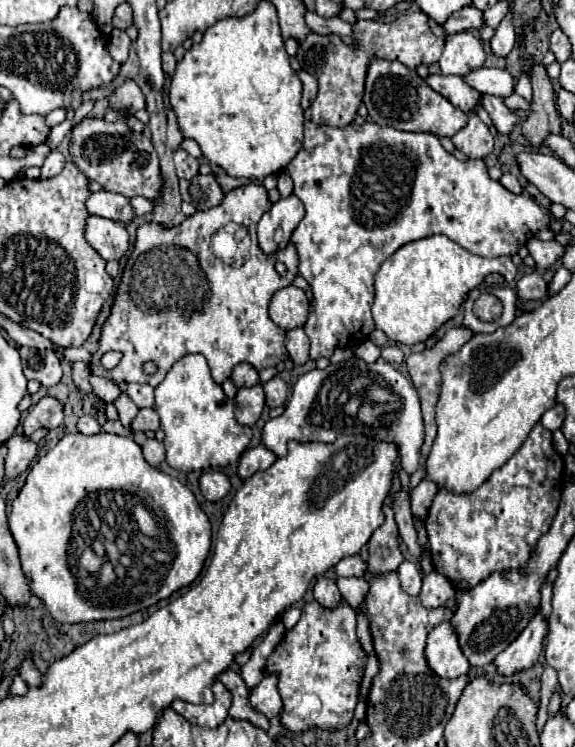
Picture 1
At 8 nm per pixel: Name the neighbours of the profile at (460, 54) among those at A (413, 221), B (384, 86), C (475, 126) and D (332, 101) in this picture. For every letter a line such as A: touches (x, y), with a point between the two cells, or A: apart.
A: apart
B: apart
C: apart
D: touches (441, 52)

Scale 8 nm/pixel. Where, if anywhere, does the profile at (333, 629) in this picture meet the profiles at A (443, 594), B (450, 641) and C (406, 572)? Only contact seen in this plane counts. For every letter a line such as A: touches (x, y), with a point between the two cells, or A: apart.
A: apart
B: apart
C: apart

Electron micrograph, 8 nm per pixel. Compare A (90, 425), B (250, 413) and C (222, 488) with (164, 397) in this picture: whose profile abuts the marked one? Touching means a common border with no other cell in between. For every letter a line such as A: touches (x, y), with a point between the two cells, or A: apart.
A: apart
B: touches (235, 416)
C: touches (210, 470)

